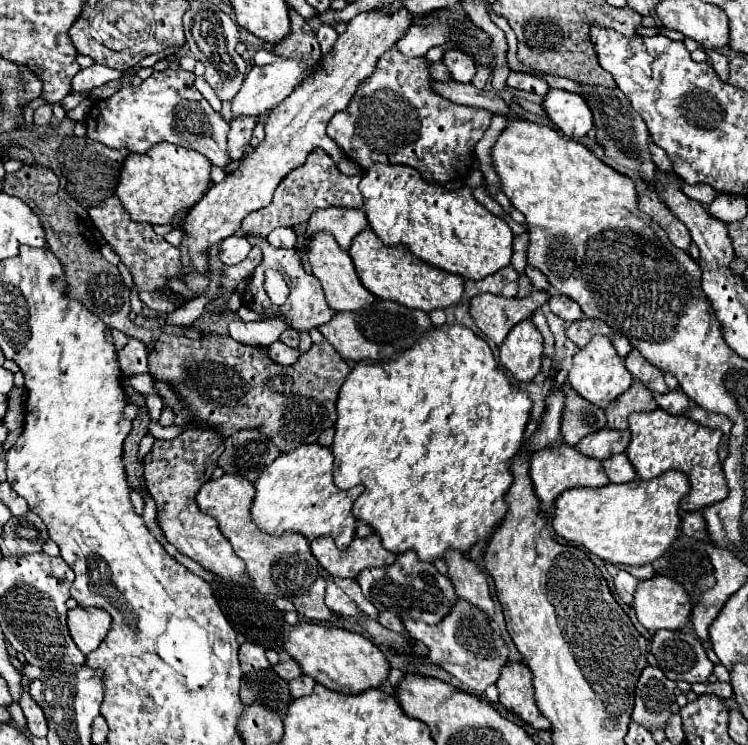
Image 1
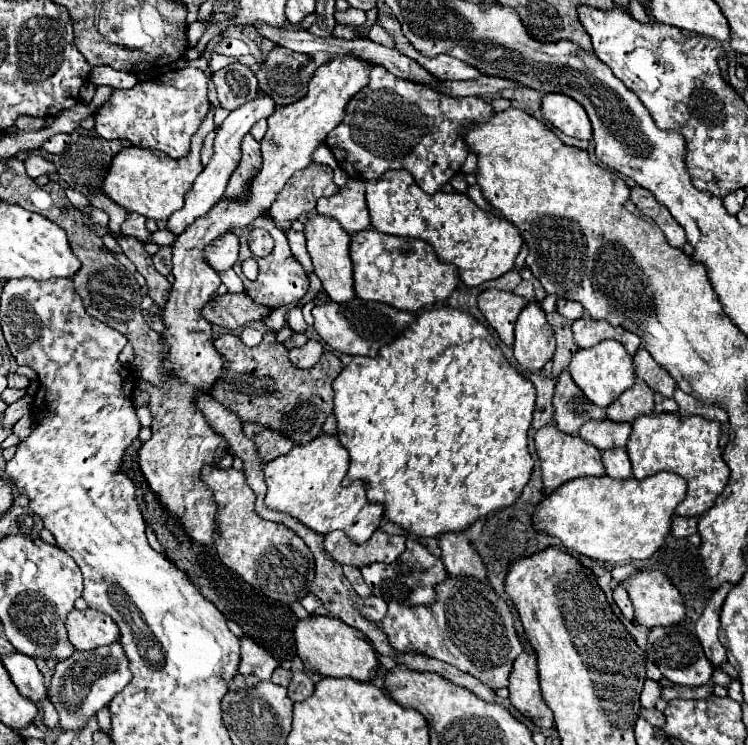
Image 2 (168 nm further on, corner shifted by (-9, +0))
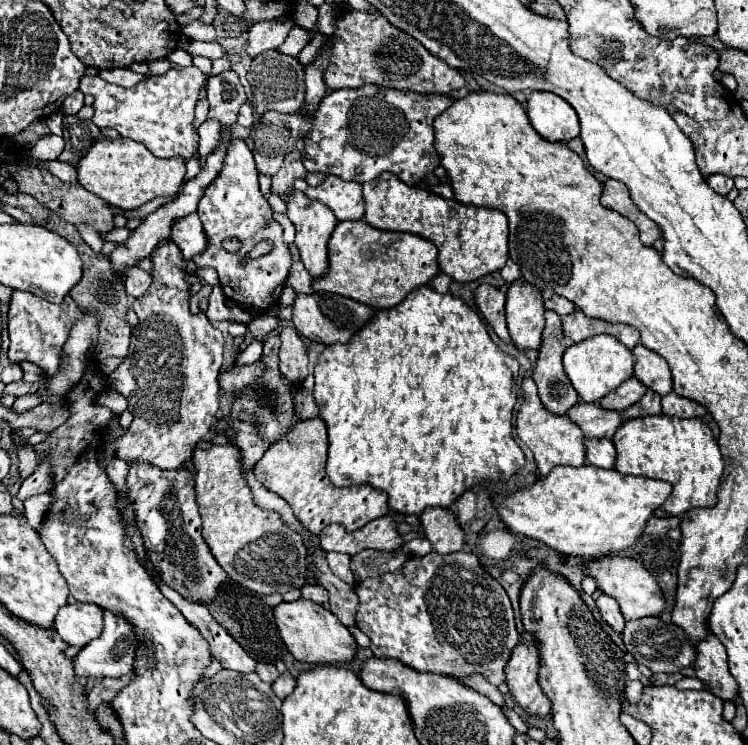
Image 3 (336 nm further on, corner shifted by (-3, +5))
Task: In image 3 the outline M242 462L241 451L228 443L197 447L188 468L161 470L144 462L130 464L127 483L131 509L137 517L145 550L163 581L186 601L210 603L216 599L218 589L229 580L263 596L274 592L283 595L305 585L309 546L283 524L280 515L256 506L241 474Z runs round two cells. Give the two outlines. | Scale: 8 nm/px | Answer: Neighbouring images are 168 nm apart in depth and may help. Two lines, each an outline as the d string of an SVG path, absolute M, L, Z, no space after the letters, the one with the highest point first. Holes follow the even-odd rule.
M231 443L194 450L190 468L195 480L204 541L229 579L256 595L274 592L283 595L294 588L302 588L307 578L309 546L283 524L280 515L256 506L241 474L242 462L241 451Z
M137 462L130 464L127 483L145 550L163 581L186 601L203 604L214 601L218 589L230 579L204 541L192 468L161 470Z

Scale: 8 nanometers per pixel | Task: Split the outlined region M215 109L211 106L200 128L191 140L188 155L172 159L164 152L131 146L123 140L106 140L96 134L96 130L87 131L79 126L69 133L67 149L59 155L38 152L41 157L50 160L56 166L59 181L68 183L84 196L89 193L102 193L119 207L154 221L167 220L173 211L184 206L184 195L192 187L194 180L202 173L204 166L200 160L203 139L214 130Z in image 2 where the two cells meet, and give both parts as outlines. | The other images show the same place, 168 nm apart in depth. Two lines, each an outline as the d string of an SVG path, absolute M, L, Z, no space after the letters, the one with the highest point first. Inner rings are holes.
M211 106L200 128L192 137L188 155L180 159L172 159L164 152L136 146L126 147L116 153L102 180L102 192L119 207L129 212L139 213L142 217L154 219L154 221L167 220L173 211L179 211L184 206L184 195L204 169L200 160L200 152L203 139L209 131L215 128L214 117L215 109Z
M79 126L69 133L69 144L67 149L59 155L51 155L45 152L38 152L41 157L45 157L46 160L50 160L54 166L56 166L59 181L68 183L70 188L75 189L79 193L83 193L84 196L88 196L89 193L102 193L102 180L107 173L108 166L112 157L116 156L116 153L122 149L131 146L131 142L123 140L106 140L100 135L96 134L96 130L87 131Z

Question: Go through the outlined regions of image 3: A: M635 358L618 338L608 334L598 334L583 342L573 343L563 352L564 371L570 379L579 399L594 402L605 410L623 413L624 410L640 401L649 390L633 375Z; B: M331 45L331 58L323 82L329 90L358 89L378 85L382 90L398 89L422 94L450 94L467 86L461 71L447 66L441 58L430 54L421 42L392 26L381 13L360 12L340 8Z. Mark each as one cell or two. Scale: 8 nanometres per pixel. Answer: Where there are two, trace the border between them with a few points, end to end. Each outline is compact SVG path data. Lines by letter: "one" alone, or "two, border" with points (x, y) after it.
A: two, border (632, 374), (614, 389), (596, 402)
B: one

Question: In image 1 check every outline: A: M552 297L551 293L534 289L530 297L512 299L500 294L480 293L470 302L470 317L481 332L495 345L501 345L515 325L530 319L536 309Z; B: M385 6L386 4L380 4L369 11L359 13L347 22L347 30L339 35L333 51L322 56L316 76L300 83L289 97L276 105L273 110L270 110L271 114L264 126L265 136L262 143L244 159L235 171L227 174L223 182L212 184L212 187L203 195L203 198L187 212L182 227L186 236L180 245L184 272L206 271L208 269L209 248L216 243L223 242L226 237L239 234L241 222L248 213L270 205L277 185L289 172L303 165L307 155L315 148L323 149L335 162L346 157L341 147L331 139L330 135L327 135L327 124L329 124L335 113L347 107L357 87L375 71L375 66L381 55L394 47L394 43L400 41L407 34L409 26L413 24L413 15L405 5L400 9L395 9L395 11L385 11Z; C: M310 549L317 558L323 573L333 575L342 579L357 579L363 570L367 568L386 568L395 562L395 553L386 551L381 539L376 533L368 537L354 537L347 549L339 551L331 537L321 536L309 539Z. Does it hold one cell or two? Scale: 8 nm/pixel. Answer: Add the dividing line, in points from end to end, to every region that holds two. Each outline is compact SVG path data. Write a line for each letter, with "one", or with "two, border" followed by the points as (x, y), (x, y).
A: one
B: one
C: one

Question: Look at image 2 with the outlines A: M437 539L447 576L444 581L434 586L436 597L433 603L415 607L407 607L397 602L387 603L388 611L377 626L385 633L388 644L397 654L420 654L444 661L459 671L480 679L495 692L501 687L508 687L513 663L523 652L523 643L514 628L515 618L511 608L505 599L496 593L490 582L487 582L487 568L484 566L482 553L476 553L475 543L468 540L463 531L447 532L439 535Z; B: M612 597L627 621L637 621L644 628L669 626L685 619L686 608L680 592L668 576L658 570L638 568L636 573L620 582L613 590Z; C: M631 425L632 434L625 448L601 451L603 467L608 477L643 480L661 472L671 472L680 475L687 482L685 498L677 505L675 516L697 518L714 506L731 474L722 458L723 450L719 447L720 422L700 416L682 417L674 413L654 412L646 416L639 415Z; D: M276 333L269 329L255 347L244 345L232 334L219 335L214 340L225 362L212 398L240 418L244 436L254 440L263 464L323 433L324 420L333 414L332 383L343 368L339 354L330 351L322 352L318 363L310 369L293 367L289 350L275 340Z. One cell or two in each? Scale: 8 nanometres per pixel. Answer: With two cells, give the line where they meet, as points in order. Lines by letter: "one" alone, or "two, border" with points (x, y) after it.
A: two, border (447, 574), (467, 575), (486, 582)
B: two, border (619, 585), (627, 593), (627, 597), (631, 602), (634, 619)
C: two, border (625, 447), (629, 462), (633, 476)
D: two, border (243, 424), (248, 421), (258, 422), (263, 426), (282, 432), (295, 444)

